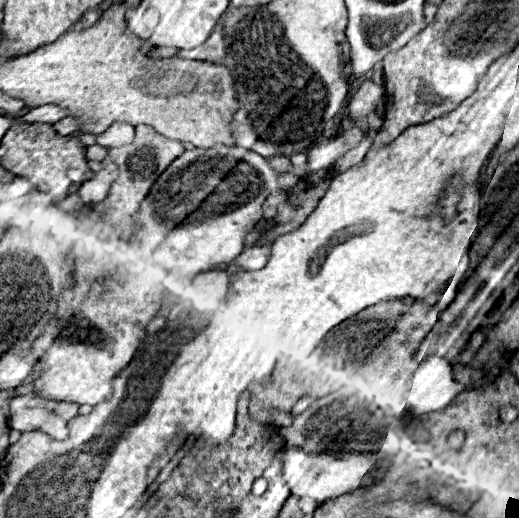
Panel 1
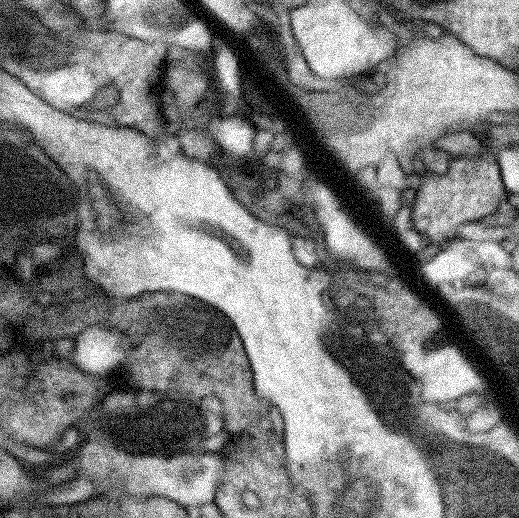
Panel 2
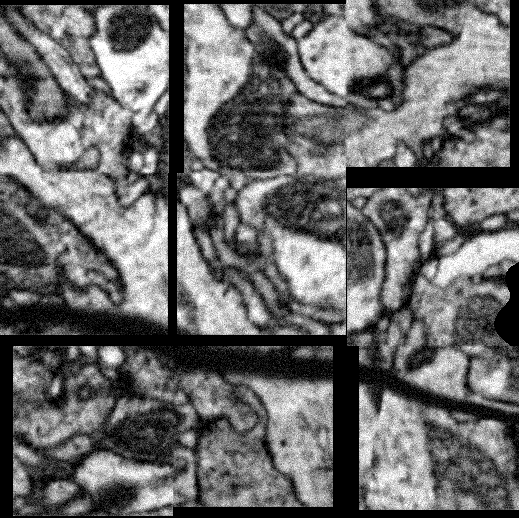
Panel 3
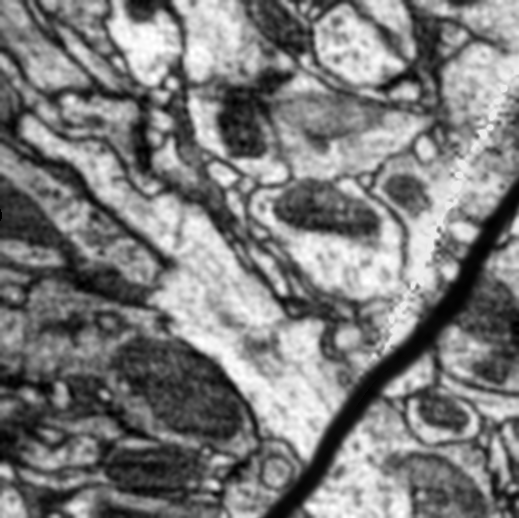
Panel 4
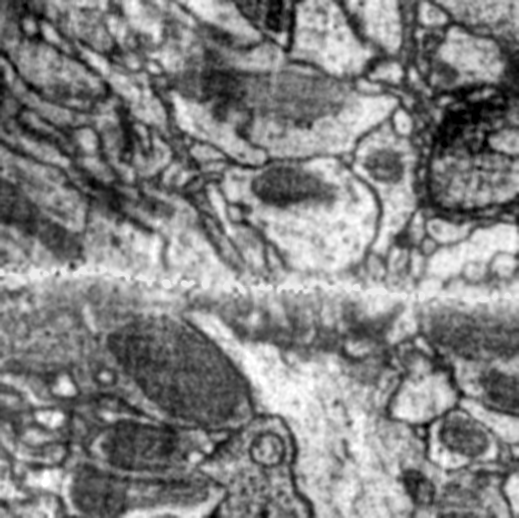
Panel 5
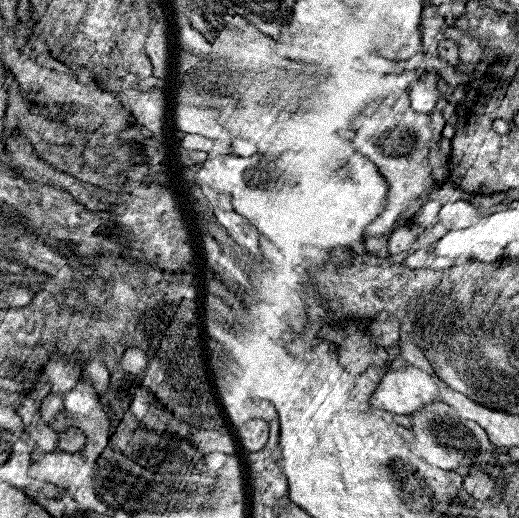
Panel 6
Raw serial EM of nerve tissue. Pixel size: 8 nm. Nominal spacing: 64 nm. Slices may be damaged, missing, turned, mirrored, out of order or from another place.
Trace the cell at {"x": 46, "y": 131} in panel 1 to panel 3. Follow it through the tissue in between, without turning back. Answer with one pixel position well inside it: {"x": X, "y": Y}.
{"x": 496, "y": 162}

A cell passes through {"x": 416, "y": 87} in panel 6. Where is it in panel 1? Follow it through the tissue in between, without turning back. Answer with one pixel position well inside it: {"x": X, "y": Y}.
{"x": 117, "y": 135}

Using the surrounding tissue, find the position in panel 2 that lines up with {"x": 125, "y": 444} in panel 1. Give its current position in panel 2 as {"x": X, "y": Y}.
{"x": 406, "y": 451}

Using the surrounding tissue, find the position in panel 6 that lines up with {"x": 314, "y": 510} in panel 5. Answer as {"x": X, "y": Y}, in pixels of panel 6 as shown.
{"x": 292, "y": 488}

